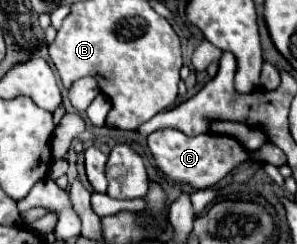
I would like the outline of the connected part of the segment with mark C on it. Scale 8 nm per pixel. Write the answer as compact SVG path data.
M165 128L165 130L157 130L157 132L149 134L147 144L149 144L149 150L151 150L159 170L165 176L169 176L177 182L187 182L193 188L207 188L211 184L217 184L239 162L249 158L245 146L241 146L235 138L225 136L225 134L211 134L211 132L189 138L179 130Z

